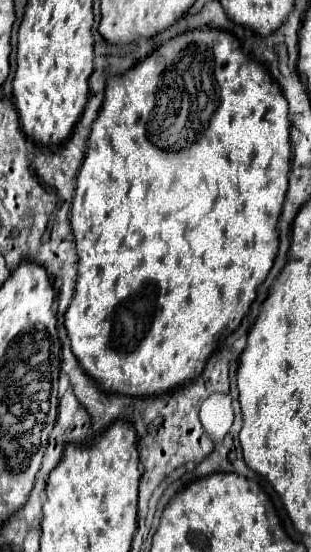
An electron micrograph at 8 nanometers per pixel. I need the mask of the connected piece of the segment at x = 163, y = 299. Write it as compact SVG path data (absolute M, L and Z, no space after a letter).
M213 27L191 29L173 37L171 41L165 41L133 69L107 81L105 99L99 117L91 127L85 161L77 175L77 191L71 207L71 231L79 255L79 279L75 285L73 303L65 315L73 355L79 359L83 371L91 375L103 391L151 397L195 379L203 371L205 361L211 357L217 345L215 341L221 335L233 333L241 319L249 313L255 291L271 271L279 247L277 219L287 195L287 175L291 167L289 127L285 95L279 83L275 83L271 77L269 69L245 55L235 35Z

